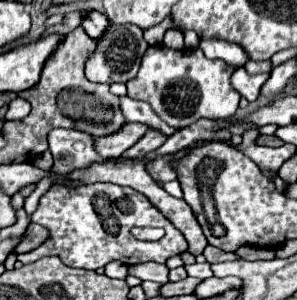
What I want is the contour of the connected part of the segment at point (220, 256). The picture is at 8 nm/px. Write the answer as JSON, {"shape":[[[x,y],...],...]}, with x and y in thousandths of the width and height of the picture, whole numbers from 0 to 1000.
{"shape":[[[704,813],[687,830],[684,850],[690,853],[694,867],[710,880],[754,873],[774,863],[778,870],[801,863],[791,843],[754,840],[744,830]]]}

